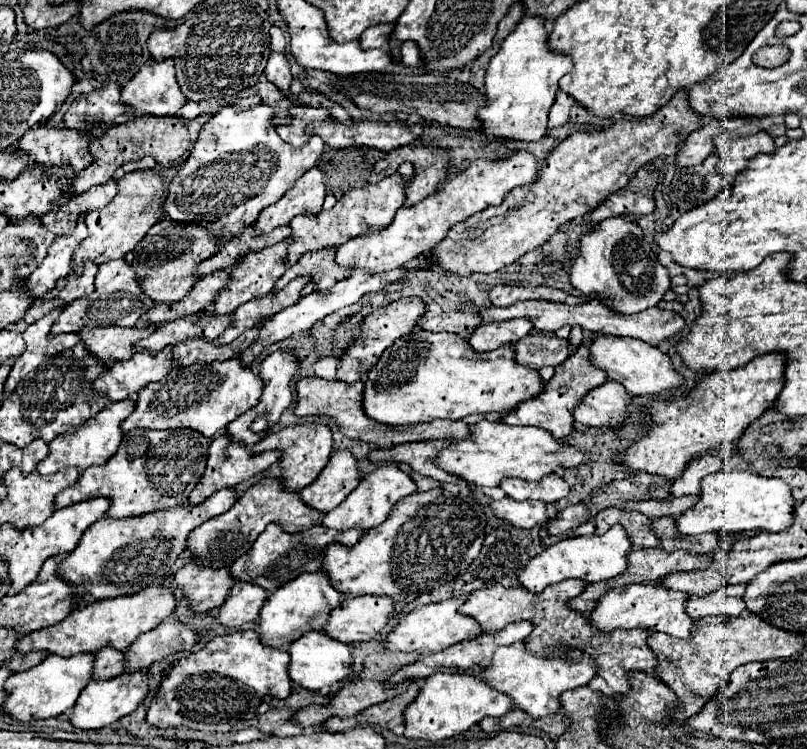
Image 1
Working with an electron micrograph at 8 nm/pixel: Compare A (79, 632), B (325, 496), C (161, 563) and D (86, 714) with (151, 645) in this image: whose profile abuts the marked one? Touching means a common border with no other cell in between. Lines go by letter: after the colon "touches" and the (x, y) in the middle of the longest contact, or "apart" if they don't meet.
A: touches (147, 631)
B: apart
C: apart
D: touches (136, 670)

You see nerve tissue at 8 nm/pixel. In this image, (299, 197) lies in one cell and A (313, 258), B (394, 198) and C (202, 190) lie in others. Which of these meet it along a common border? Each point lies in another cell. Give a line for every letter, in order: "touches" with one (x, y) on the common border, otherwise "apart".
A: apart
B: touches (304, 213)
C: touches (285, 191)

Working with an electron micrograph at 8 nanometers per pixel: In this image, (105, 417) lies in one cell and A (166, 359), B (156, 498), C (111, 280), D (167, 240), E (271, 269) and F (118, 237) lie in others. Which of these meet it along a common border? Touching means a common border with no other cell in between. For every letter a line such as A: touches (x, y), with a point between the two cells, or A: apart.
A: touches (121, 399)
B: touches (108, 458)
C: apart
D: apart
E: apart
F: apart

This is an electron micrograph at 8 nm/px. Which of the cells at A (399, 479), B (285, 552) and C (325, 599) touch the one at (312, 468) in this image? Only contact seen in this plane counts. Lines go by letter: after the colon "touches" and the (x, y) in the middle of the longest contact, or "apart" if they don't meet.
A: apart
B: apart
C: apart

